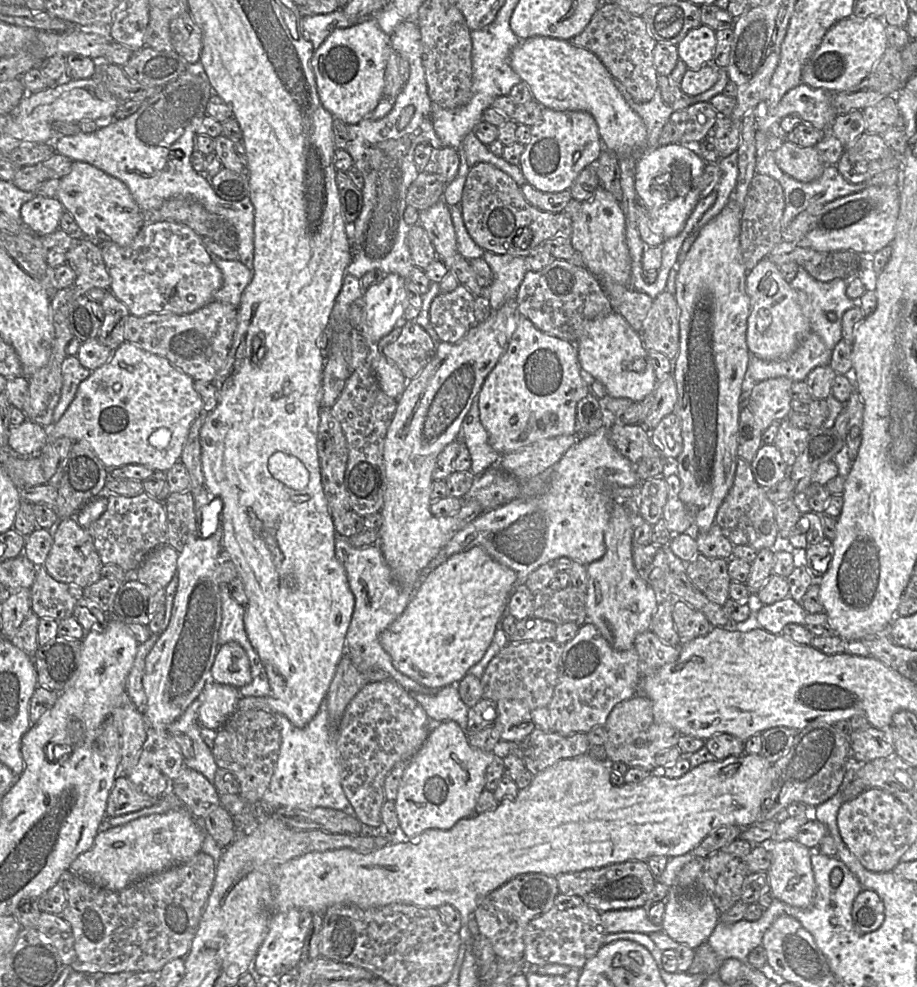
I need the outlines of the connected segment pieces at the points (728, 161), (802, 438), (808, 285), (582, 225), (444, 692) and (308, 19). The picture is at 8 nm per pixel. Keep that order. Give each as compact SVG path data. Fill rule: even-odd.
M737 150L728 157L721 158L717 164L721 170L721 178L717 189L717 199L711 208L701 217L694 227L693 232L683 242L676 263L683 262L691 245L698 237L699 231L724 209L730 199L734 199L734 190L739 176Z
M789 419L780 423L774 445L781 452L782 458L788 467L792 467L798 456L805 448L810 432L793 425Z
M800 266L795 278L790 282L790 285L798 292L799 303L804 316L809 321L810 331L820 336L829 350L833 350L836 344L842 340L843 314L858 303L847 296L847 283L848 281L844 279L820 282Z
M602 186L598 187L591 199L581 202L579 213L571 219L571 242L581 254L585 267L598 279L609 277L621 285L629 286L631 257L626 243L625 216L614 196Z
M457 685L443 687L434 694L410 694L430 718L429 731L441 722L452 720L466 733L469 707L462 701Z
M338 9L328 14L302 16L301 28L305 39L312 43L315 51L334 30L348 28L364 20L349 18L342 9Z

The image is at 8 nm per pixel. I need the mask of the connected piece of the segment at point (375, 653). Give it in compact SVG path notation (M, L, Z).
M336 533L335 552L345 569L349 588L355 598L354 611L346 634L346 650L363 651L368 656L368 660L365 660L367 665L379 667L391 678L390 674L399 670L381 646L379 637L403 613L414 594L404 592L395 583L378 545L356 548L349 543L349 538Z

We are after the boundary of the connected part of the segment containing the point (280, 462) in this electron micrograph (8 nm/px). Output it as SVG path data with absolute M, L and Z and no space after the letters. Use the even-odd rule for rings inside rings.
M282 452L274 453L268 462L274 478L293 490L303 490L309 482L309 472L295 456Z

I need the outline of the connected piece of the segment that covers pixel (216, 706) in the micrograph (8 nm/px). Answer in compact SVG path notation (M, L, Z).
M209 680L201 694L202 704L198 710L198 723L205 728L219 730L238 710L242 696L239 689Z

